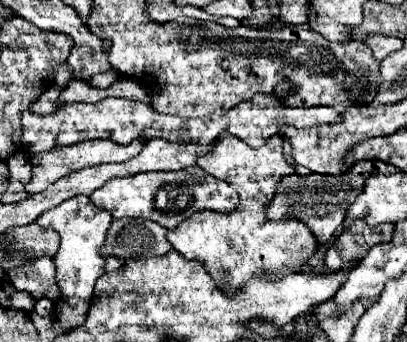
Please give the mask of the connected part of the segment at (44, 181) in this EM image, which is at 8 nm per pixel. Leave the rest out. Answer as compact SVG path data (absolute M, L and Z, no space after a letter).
M85 140L85 142L79 142L79 144L73 144L73 146L65 146L65 148L57 148L55 152L49 152L49 154L39 154L39 156L33 156L31 158L31 166L33 166L33 176L31 176L31 182L25 186L27 192L41 192L45 190L49 184L53 184L57 178L73 172L73 170L79 170L79 168L85 168L85 166L95 166L95 164L105 164L105 162L125 162L129 160L131 156L135 156L135 152L141 150L141 144L143 140L135 140L133 144L129 146L121 146L121 144L113 144L111 140Z

